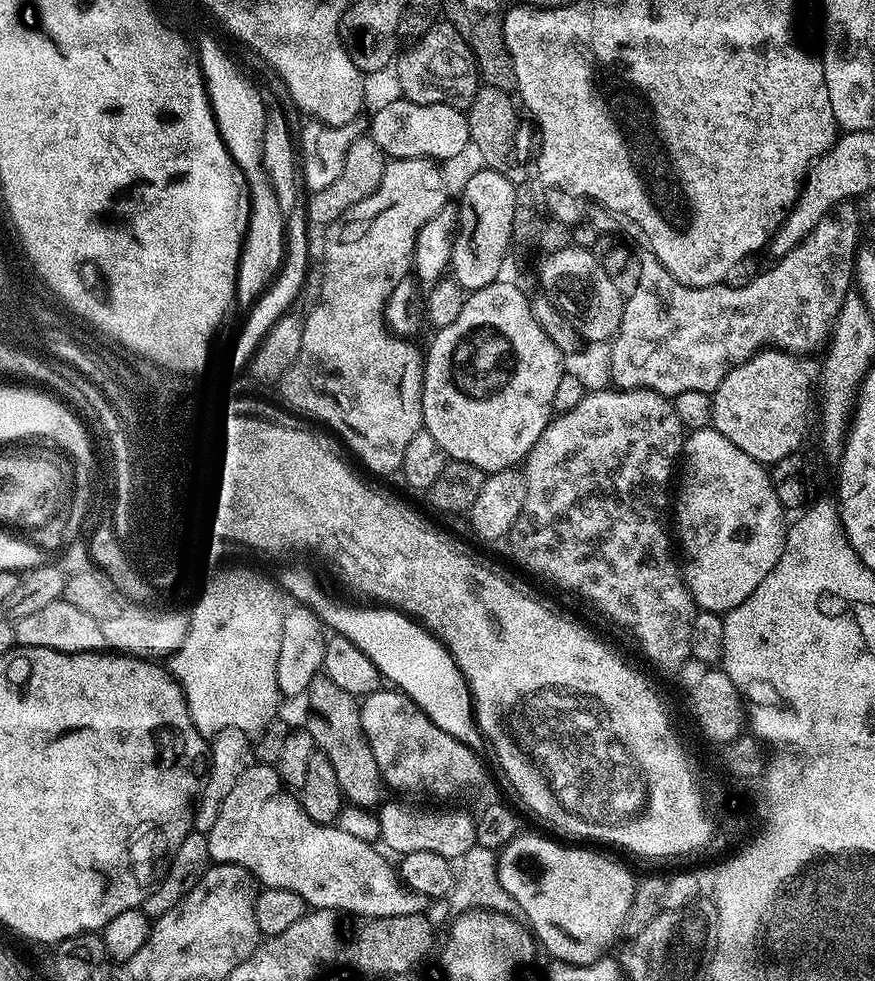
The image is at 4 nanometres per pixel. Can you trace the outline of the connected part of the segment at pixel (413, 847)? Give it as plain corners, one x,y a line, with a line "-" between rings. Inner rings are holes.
389,802
379,807
376,823
380,828
379,839
388,849
396,852
395,855
429,851
455,861
475,847
475,819
471,815
460,810
444,810
418,816
417,810
406,804

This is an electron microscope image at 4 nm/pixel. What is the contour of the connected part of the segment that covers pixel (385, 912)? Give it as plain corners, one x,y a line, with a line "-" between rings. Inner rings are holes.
254,762
242,773
238,778
238,782
234,782
234,790
230,790
230,794
226,794
226,798
218,810
218,818
206,835
208,845
210,846
210,858
213,862
217,864
237,864
238,866
242,866
252,875
253,881
259,882
263,887
294,890
294,894
302,897
305,905
312,910
317,908
331,908
340,914
343,914
343,912
353,912
356,916
364,916
363,918
390,918
391,916
401,916
402,914
421,914
425,911
424,907
430,904
429,896
421,892
413,892
401,884
397,869
393,865
391,868
384,861
383,856
371,848
373,845
369,841
363,840
362,838
354,838
354,834
346,834
346,830
342,830
336,824
319,824
318,822
314,822
314,818
310,818
310,814
306,814
306,810
300,805
299,799
289,791
284,781
280,779
279,771
270,764

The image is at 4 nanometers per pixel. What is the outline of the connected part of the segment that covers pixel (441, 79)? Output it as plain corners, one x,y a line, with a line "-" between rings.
447,22
436,23
409,52
401,51
394,69
400,75
400,88
403,99
419,104
471,104
478,89
482,87
476,59
472,57
470,46

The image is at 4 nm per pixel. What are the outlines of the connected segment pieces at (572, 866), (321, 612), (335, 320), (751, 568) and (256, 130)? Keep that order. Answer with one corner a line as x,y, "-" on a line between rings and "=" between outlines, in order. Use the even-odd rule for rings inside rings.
521,834
515,836
505,848
499,849
498,852
498,882
502,886
502,890
506,890
506,894
510,894
510,898
514,898
514,902
518,902
523,919
526,921
528,928
534,933
535,939
538,941
539,947
544,948
553,957
556,962
566,964
593,964
596,960
605,959
608,947
619,937
624,931
624,923
626,922
626,914
630,910
630,902
634,898
634,890
636,889
636,880
631,876
622,865
616,860
611,860
608,856
603,856
600,852
591,852
588,848
567,848
564,844
555,844
552,840
547,840
544,836
527,836
=
294,568
284,571
281,576
278,576
278,582
291,599
292,597
296,599
293,601
318,614
320,620
323,621
329,631
332,631
335,635
349,638
354,645
358,646
374,662
381,675
387,681
390,679
391,682
389,683
391,685
394,685
398,690
410,696
438,728
442,728
444,732
448,732
448,734
456,737
475,752
481,751
480,748
482,746
485,747
485,737
475,719
472,695
464,676
460,672
460,668
454,662
452,655
449,654
444,644
440,640
437,640
422,624
413,620
407,613
403,613
399,609
391,609
387,606
356,608
340,604
338,601
330,598
320,588
315,576
304,568
=
402,158
401,160
389,159
386,166
386,174
382,174
382,182
378,186
378,190
374,190
374,194
370,194
370,198
362,198
362,202
358,202
358,206
354,206
344,215
343,220
339,221
331,229
332,232
328,236
328,245
324,248
324,285
320,288
320,301
316,304
316,309
304,321
304,330
302,332
302,350
298,354
298,358
290,366
288,375
280,377
278,387
280,387
280,396
285,405
293,413
299,414
301,417
308,418
313,416
316,420
321,420
324,424
329,424
350,447
356,451
356,456
369,468
372,472
400,472
402,466
402,454
406,454
406,445
409,444
410,438
414,438
414,434
422,431
424,423
424,415
422,414
422,390
424,389
424,356
422,352
411,344
411,339
396,335
391,331
386,323
384,315
384,307
388,305
390,294
394,294
394,286
398,286
398,282
409,279
410,273
413,271
412,255
414,254
414,246
418,238
418,230
422,230
422,226
426,226
426,222
430,222
430,218
434,218
449,203
448,188
444,185
444,176
440,173
441,165
434,160
426,158
=
711,426
698,428
687,433
682,449
682,463
678,468
678,484
679,480
680,489
677,492
675,489
674,492
674,512
676,508
676,532
680,535
680,548
684,551
684,564
682,560
684,585
688,588
688,592
692,596
694,603
696,603
697,609
704,611
705,608
708,612
726,614
734,606
746,602
746,598
750,598
750,594
754,594
754,590
758,590
762,578
766,578
766,574
770,574
770,570
774,570
778,558
782,558
786,535
786,519
784,520
786,510
778,502
778,494
774,494
774,486
772,485
769,469
765,465
758,463
754,458
750,458
750,454
742,454
742,450
738,450
738,446
734,446
734,442
730,442
730,438
726,438
721,432
717,432
=
207,44
198,48
198,63
201,67
201,72
204,76
204,85
208,92
208,100
211,102
212,113
216,119
216,124
219,126
220,136
223,139
228,152
232,156
236,167
240,168
247,178
249,191
249,215
248,215
248,230
244,237
244,245
241,248
241,254
248,254
250,250
250,242
256,244
278,244
278,257
284,258
284,230
285,230
285,213
278,205
278,198
274,194
272,184
268,180
268,175
265,174
262,142
265,138
265,118
267,116
266,104
263,104
259,92
251,86
244,78
243,74
228,61
228,56
223,52
224,48
220,44
214,46

